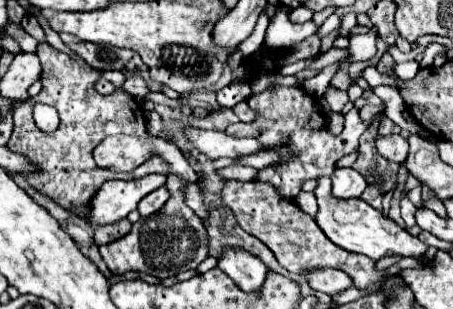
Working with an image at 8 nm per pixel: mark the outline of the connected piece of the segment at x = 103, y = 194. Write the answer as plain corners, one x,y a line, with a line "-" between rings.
148,174
138,180
108,180
88,202
88,222
106,226
126,218
138,202
164,184
164,174

